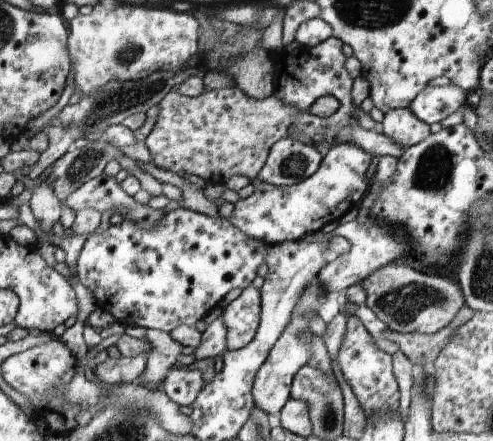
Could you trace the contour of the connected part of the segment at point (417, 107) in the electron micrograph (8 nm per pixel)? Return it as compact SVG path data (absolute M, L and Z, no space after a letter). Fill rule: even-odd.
M452 83L447 86L428 85L415 101L411 102L409 110L415 114L415 118L430 126L441 123L451 114L458 112L461 106L467 105L468 96L468 92Z

